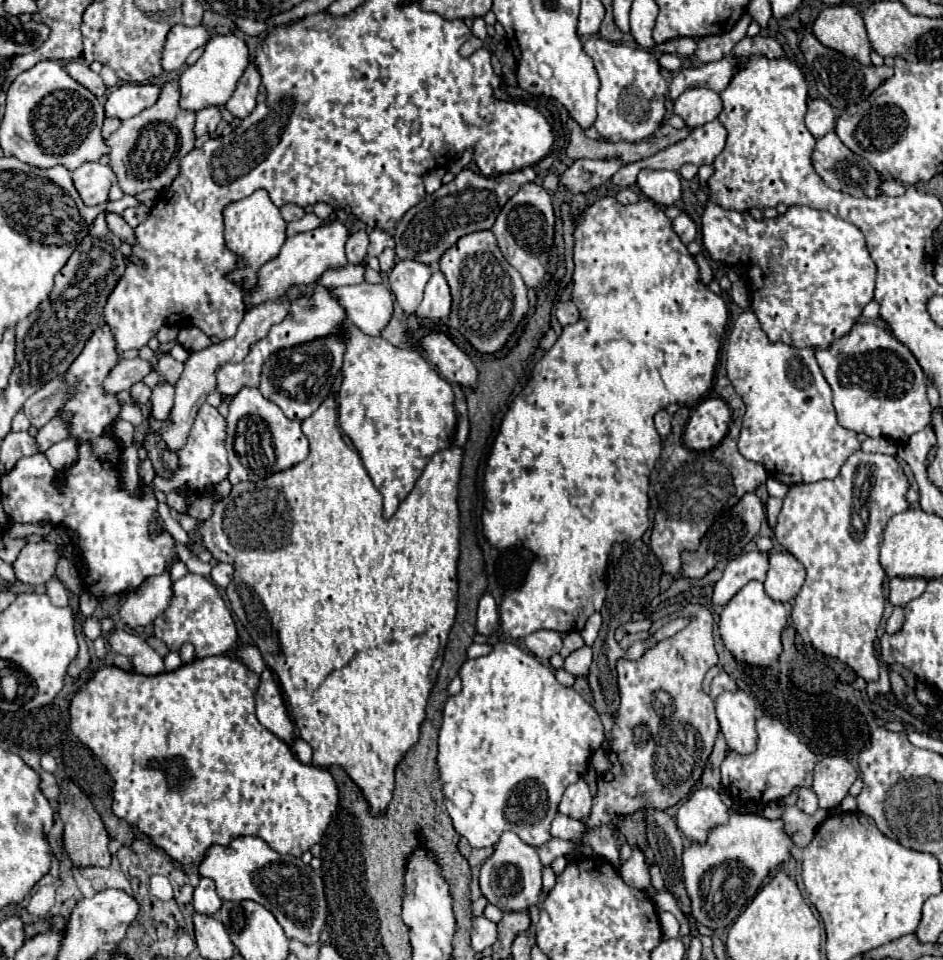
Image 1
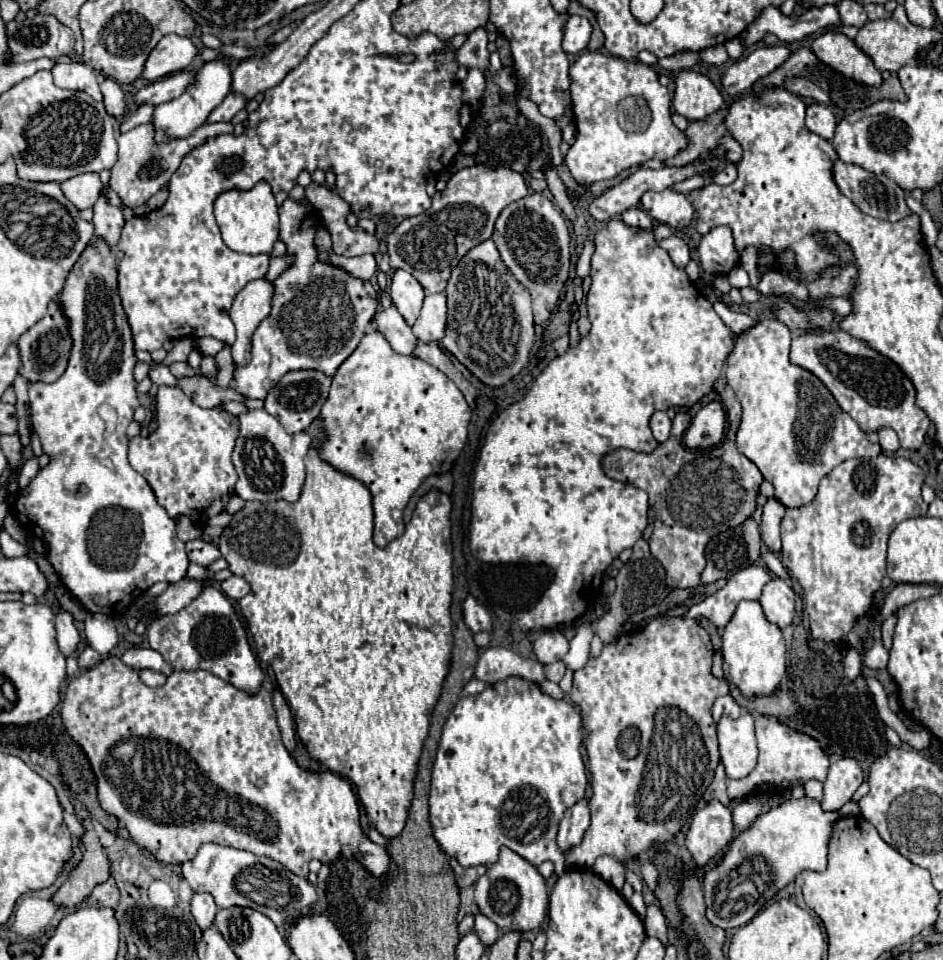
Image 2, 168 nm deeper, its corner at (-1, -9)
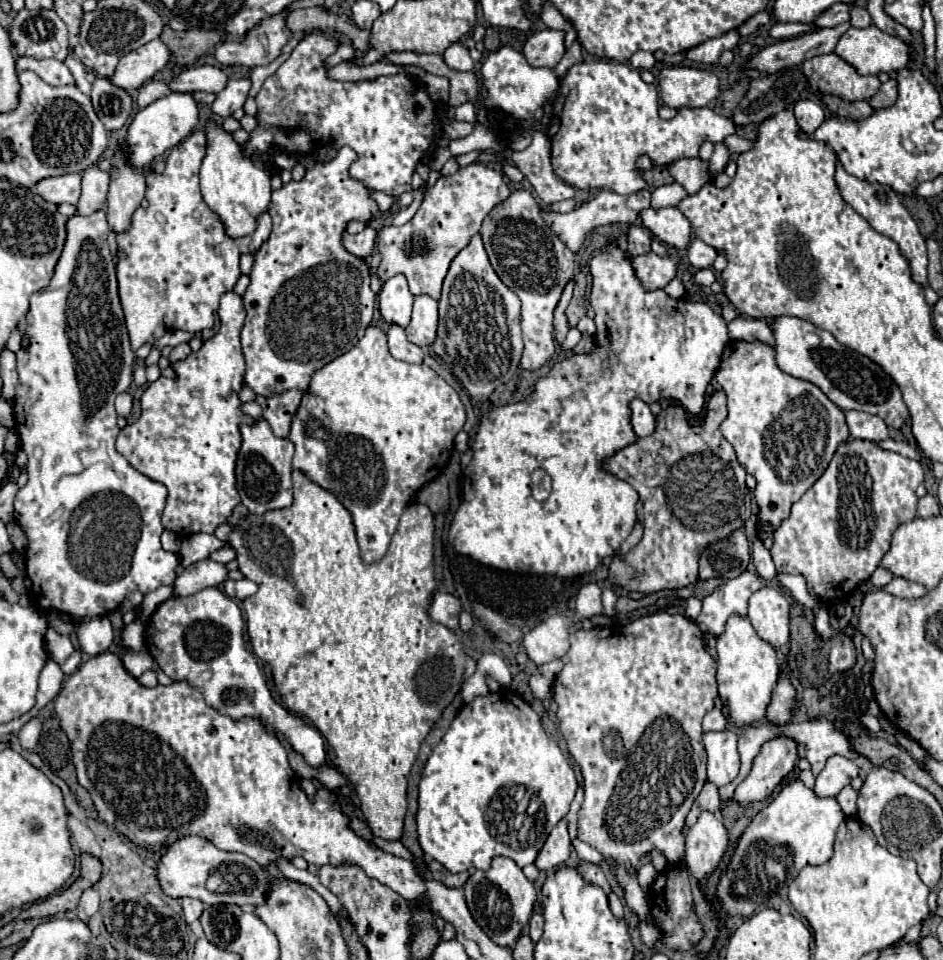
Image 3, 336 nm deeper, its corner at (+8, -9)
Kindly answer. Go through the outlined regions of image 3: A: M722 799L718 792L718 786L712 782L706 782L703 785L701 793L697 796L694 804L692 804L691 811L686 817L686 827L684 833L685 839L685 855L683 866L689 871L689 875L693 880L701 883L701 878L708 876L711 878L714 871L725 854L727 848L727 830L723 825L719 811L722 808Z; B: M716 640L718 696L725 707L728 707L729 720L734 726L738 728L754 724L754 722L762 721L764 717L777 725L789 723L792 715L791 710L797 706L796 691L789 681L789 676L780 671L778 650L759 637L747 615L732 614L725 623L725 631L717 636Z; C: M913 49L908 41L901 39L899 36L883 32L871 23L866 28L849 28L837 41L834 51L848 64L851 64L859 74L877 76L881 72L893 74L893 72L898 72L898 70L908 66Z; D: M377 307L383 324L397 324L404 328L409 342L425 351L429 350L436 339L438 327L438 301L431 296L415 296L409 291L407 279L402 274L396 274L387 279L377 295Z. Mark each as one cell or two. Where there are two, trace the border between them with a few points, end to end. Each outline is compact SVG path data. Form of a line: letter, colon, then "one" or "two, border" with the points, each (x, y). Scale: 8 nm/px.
A: two, border (718, 814), (713, 811), (703, 810), (696, 820), (685, 829)
B: two, border (782, 673), (778, 676), (771, 692), (771, 699), (765, 712), (766, 716)
C: one
D: two, border (416, 296), (411, 304), (410, 320), (405, 328)

